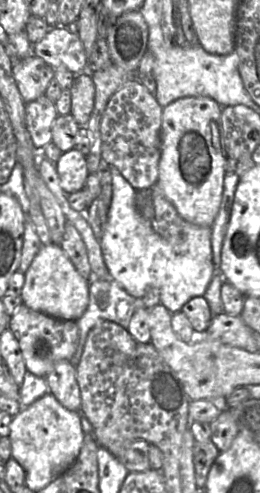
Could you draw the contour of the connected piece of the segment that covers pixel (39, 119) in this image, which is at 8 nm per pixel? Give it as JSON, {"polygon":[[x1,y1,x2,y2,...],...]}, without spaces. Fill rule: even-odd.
{"polygon":[[46,95,26,103,27,129,37,152,52,142,52,126,58,117,56,105]]}

